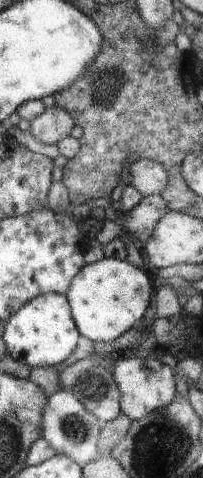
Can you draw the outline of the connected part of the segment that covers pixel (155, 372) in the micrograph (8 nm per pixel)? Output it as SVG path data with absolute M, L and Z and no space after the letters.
M132 356L120 358L111 368L120 390L120 410L131 421L144 419L146 415L169 407L175 399L175 372L154 357Z

